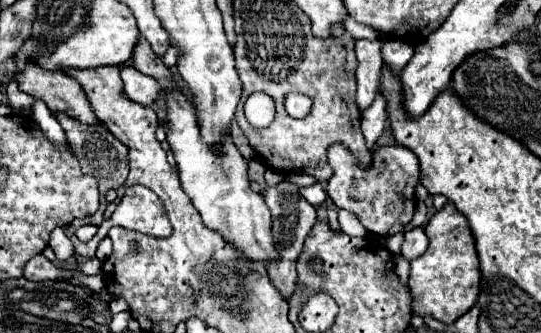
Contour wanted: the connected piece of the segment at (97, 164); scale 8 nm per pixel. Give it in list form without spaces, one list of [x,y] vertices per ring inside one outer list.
[[[55,114],[55,118],[59,120],[61,128],[65,130],[69,148],[71,148],[71,152],[75,152],[75,158],[79,160],[79,166],[81,166],[83,174],[89,174],[89,176],[93,176],[93,178],[99,180],[99,190],[101,190],[101,206],[99,206],[99,210],[97,210],[93,216],[89,216],[89,218],[71,222],[71,230],[67,232],[69,240],[71,240],[73,246],[75,246],[75,254],[91,258],[91,256],[95,256],[95,248],[97,248],[99,240],[105,236],[105,232],[103,232],[103,234],[95,234],[95,238],[89,240],[89,242],[79,242],[77,236],[75,236],[75,230],[77,230],[79,226],[83,226],[83,224],[97,224],[97,226],[101,226],[101,222],[103,222],[103,212],[105,212],[105,206],[107,206],[105,194],[107,194],[109,190],[119,190],[119,188],[125,184],[127,174],[129,174],[127,146],[123,146],[123,142],[119,142],[103,124],[99,124],[99,126],[83,126],[83,122],[75,122],[73,118],[67,118],[67,114]]]

